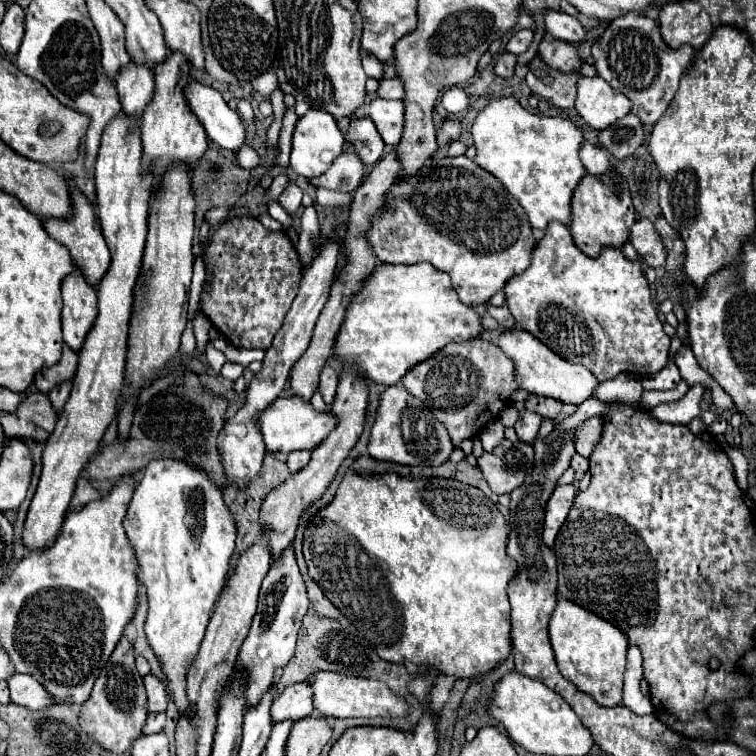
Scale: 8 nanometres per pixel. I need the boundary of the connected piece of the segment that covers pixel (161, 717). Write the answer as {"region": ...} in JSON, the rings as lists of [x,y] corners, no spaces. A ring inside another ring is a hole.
{"region":[[[157,713],[157,715],[149,715],[147,721],[145,721],[145,729],[143,729],[143,735],[149,735],[149,733],[159,733],[165,725],[165,713]]]}

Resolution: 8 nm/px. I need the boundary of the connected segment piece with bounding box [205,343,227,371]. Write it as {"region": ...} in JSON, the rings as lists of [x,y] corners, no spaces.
{"region":[[[211,343],[207,345],[207,353],[205,353],[205,357],[207,357],[207,363],[209,363],[209,367],[211,369],[215,369],[215,371],[221,371],[221,367],[225,365],[225,355],[223,355],[223,351],[217,351]]]}

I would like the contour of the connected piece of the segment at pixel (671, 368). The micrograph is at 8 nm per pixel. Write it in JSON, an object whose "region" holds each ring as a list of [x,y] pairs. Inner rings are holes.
{"region":[[[669,363],[665,369],[661,369],[651,377],[645,377],[643,381],[645,381],[643,389],[673,389],[681,381],[681,376],[677,365]]]}

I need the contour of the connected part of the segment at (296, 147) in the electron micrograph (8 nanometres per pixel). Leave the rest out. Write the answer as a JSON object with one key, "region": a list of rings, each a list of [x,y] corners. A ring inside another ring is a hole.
{"region":[[[309,109],[295,127],[293,133],[293,149],[291,149],[291,169],[303,177],[319,177],[323,175],[331,163],[343,153],[345,137],[337,127],[337,121],[331,113],[321,109]]]}

